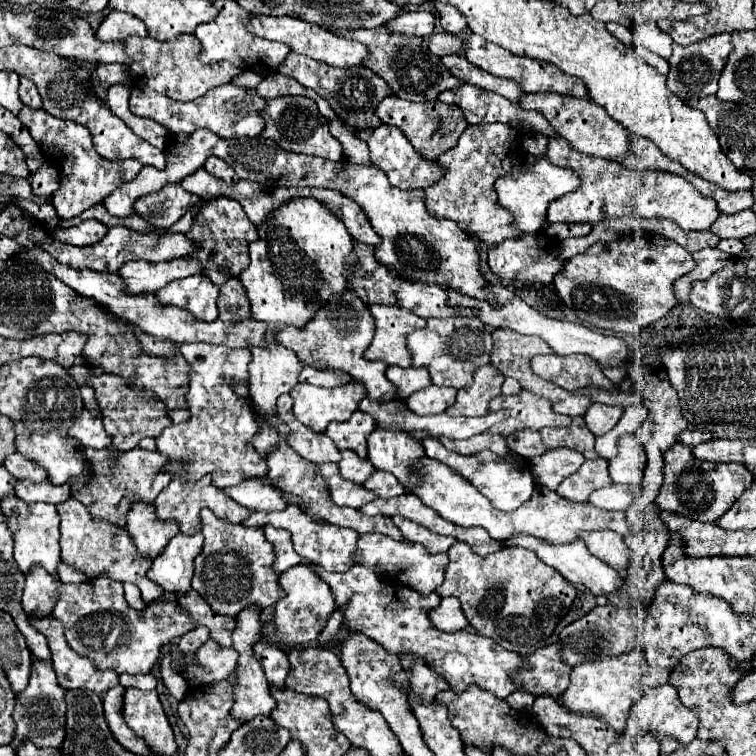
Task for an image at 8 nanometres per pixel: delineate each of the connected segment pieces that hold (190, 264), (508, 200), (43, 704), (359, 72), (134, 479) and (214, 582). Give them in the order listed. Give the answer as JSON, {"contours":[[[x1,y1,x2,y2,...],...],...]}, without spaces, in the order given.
{"contours":[[[177,258,169,262,127,262,119,276,123,278,127,292,157,292,165,288,169,282,203,272,201,262,197,258]],[[527,156,523,162,515,164,513,170,507,176,501,176,495,182,495,190,499,194,499,206,509,210,515,216,515,224,525,234,537,234,541,230,541,224,545,222,547,208,553,200,577,190,581,184,579,176,569,170,551,164,547,158,539,156]],[[33,660,31,664,31,676,29,684,25,690,17,694,17,704,13,710,13,720,15,720,15,740,17,742,33,742,35,746,43,748,61,748,63,738,65,738,65,714,67,714,67,704,65,704,65,694,67,690,57,684,51,660,41,662]],[[289,52,287,60,279,66,279,74,291,76,295,78,299,84,303,84,305,88,315,90,321,98,325,98,329,102,329,106,335,110,335,114,351,128,357,130,365,130,365,128,377,128,381,124,379,118,375,118,375,108,377,104,391,96,393,90,387,86,387,82,383,82,375,72,371,72,369,68,363,66,353,66,353,68,333,68,329,64,317,62,313,58]],[[85,448,85,462,83,462,83,474,71,482,71,496,85,504,95,518,109,520,111,524,125,528,125,516,131,508,131,498,139,496,143,502,153,504,153,498,173,480,173,476,167,470,169,458,159,452,149,452,143,448,133,448,129,452,119,454,113,458,107,448,93,450]],[[211,510,201,512,203,522,203,552,195,558,193,588,211,604,219,614,235,618,239,610,257,604,267,608,277,604,285,590,279,586,279,574,271,568,275,562,275,552,271,542,267,542,263,528,247,528,243,524,233,524,223,518,217,518]]]}

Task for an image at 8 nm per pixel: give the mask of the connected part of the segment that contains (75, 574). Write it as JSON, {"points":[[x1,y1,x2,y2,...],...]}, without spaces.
{"points":[[61,562,59,568,57,568,57,574,59,574,59,580,65,582,65,584,81,584,85,582,85,574,81,574,77,568]]}

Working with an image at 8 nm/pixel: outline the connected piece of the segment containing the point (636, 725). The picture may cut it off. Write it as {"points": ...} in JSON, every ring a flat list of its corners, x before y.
{"points":[[665,684,665,686,659,686,659,688,647,688,643,692,643,696,631,706,627,726,625,726,625,734,635,736,641,730,649,730,657,738,673,736,673,738,679,738,683,744,687,744,697,736,697,726,699,726,699,720,697,720,695,710,691,710,689,706,685,706,679,700,679,694,673,686]]}

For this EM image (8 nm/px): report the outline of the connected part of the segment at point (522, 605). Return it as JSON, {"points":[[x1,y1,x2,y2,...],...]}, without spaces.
{"points":[[455,542,447,554,449,566,445,570,445,582,437,586,435,592,439,596,457,596,469,624,479,634,521,656,529,656,547,644,547,638,575,600,575,586,555,568,543,564,533,550,509,546,487,558,479,558,471,554,467,544]]}

